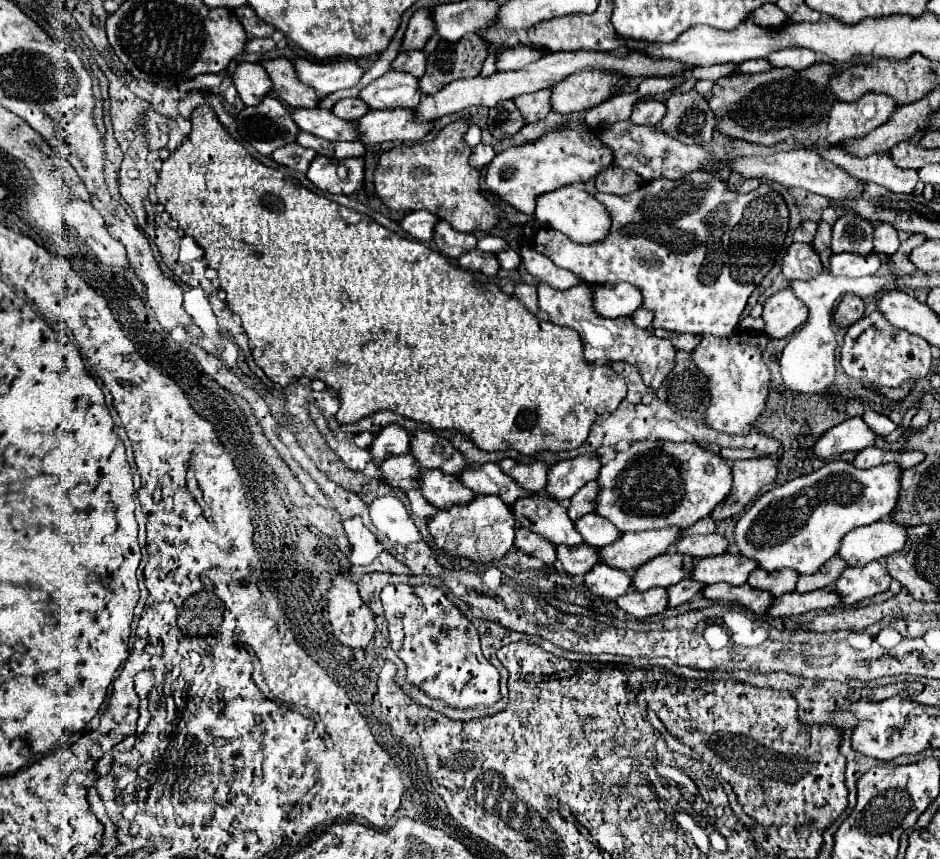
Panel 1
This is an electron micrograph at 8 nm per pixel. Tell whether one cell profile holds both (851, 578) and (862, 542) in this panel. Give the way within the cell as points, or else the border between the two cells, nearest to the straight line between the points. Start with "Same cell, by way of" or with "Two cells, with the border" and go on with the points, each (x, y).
Two cells, with the border (849, 566), (863, 567), (864, 565), (870, 564), (870, 561), (884, 561)

